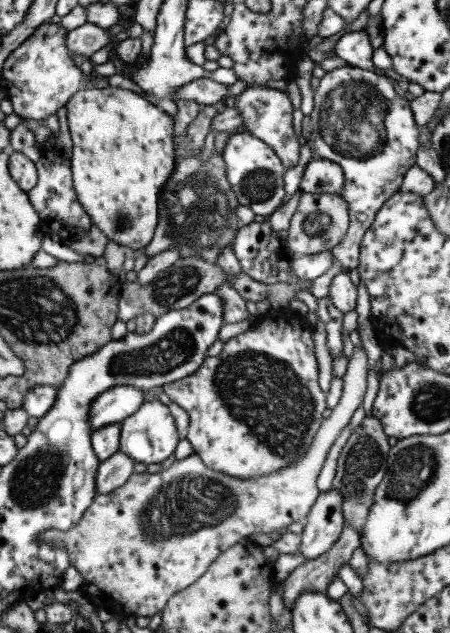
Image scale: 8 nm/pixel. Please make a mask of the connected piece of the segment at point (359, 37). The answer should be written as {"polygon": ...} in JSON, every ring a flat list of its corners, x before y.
{"polygon":[[364,29,345,32,333,45,332,51,340,57,346,65,375,72,375,66,371,63,373,49]]}

